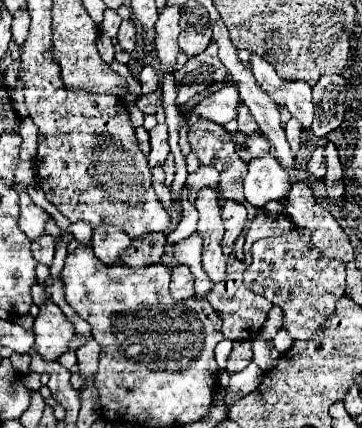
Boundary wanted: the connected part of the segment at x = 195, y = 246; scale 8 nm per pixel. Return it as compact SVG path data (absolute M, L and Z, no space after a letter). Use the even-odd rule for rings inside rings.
M196 232L174 244L174 256L176 256L178 264L190 266L192 274L204 272L202 264L200 264L200 252L202 252L202 240L198 238Z

